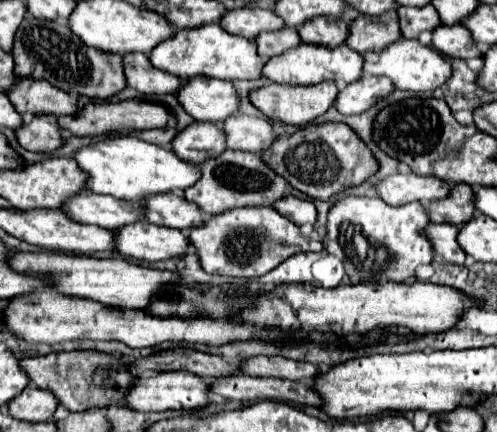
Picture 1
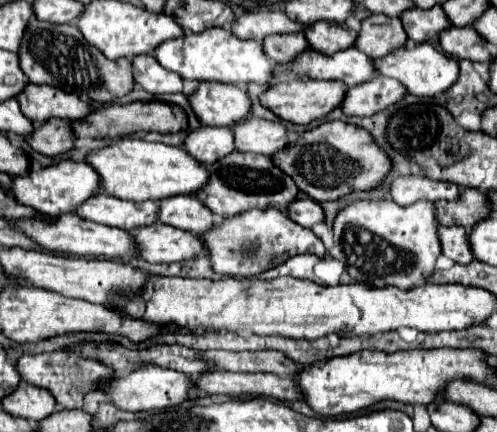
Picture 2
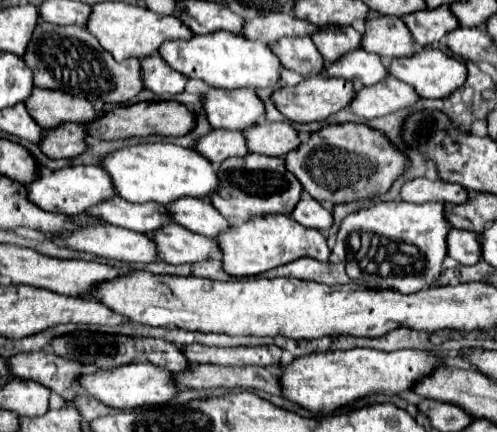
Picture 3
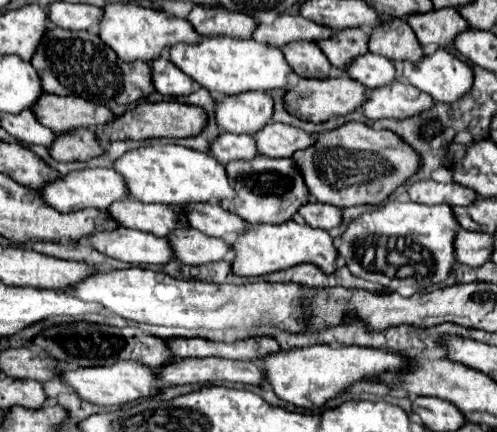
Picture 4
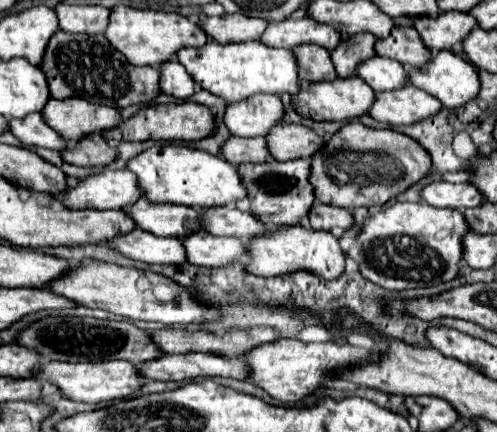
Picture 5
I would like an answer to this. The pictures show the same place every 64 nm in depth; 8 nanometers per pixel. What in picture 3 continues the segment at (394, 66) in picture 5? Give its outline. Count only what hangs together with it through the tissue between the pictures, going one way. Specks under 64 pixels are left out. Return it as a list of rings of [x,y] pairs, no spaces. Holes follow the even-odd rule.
[[[364,50],[342,56],[336,64],[330,64],[326,72],[328,76],[340,76],[350,80],[356,88],[378,84],[380,80],[386,80],[386,76],[390,76],[388,66],[382,62],[380,56],[368,54]]]

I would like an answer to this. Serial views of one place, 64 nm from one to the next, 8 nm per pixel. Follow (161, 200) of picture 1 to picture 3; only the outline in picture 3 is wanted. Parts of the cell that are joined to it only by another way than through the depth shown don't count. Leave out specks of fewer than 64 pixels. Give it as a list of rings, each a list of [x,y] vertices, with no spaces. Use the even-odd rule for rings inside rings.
[[[184,198],[176,200],[168,210],[176,224],[208,238],[218,238],[220,232],[226,232],[232,226],[230,220],[226,220],[224,216],[220,216],[220,212],[216,212],[216,208],[212,208],[210,200]]]

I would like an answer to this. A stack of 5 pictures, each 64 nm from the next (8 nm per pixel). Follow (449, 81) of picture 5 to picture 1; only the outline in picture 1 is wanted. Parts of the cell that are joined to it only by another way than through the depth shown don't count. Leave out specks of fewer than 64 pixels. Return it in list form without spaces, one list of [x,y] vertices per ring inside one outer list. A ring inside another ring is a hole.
[[[398,40],[390,44],[390,48],[382,52],[366,52],[364,54],[364,72],[374,76],[388,76],[396,88],[410,90],[410,92],[434,92],[452,76],[452,64],[436,52],[432,46],[424,46],[418,40]]]

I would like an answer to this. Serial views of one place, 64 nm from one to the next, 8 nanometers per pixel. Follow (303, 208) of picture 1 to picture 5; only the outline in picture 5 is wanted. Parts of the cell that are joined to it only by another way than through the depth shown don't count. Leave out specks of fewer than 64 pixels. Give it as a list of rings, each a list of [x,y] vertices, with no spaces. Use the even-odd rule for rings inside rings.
[[[316,202],[308,214],[310,226],[314,230],[332,230],[332,228],[342,228],[350,230],[354,226],[354,216],[352,210],[346,208],[334,208],[322,202]]]

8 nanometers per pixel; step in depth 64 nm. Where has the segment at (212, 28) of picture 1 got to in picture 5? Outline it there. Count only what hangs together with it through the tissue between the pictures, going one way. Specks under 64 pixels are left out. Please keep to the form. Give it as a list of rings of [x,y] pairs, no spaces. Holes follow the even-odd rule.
[[[208,40],[202,48],[182,48],[178,52],[178,62],[188,70],[188,74],[200,84],[200,88],[224,98],[228,104],[246,100],[254,94],[290,94],[300,92],[298,64],[292,50],[270,48],[260,42],[240,42],[240,44],[218,44]]]

